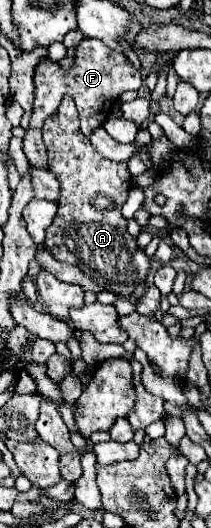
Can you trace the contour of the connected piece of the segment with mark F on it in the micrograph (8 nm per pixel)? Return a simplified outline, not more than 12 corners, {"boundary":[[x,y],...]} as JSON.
{"boundary":[[83,39],[69,69],[43,57],[23,151],[49,167],[43,121],[73,97],[89,135],[139,69],[97,39]]}

